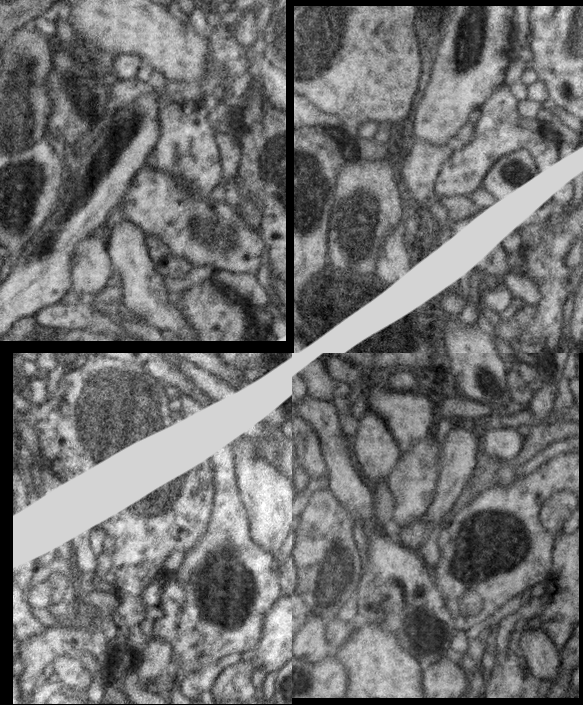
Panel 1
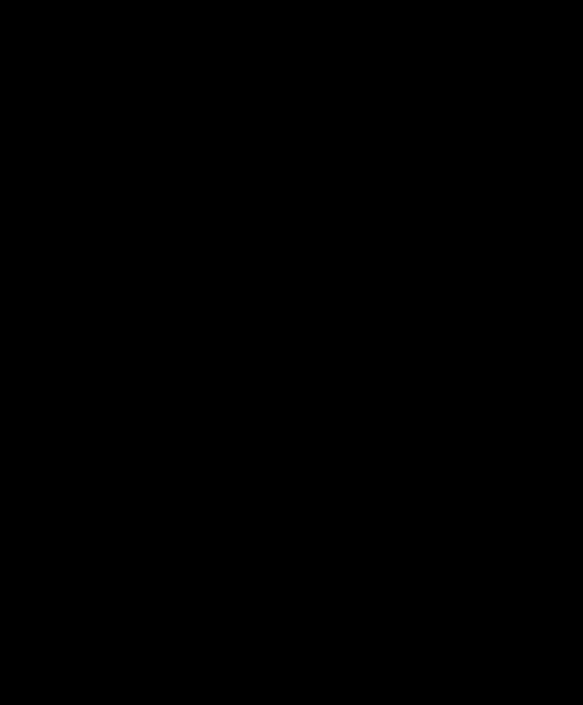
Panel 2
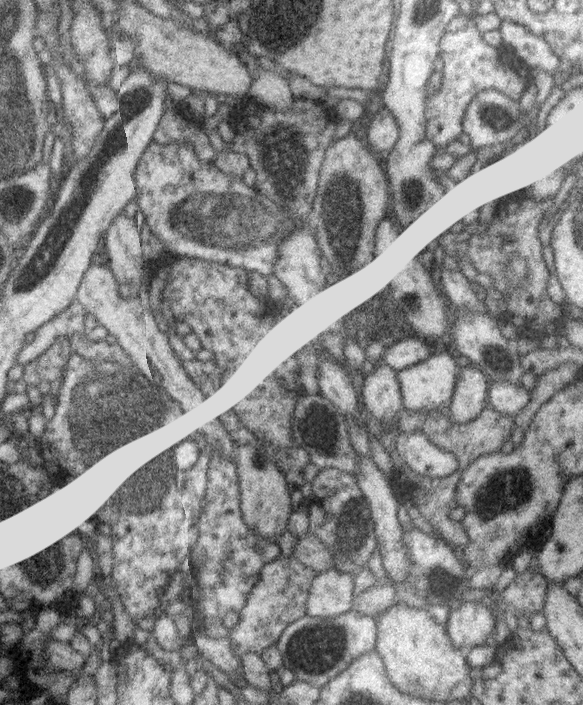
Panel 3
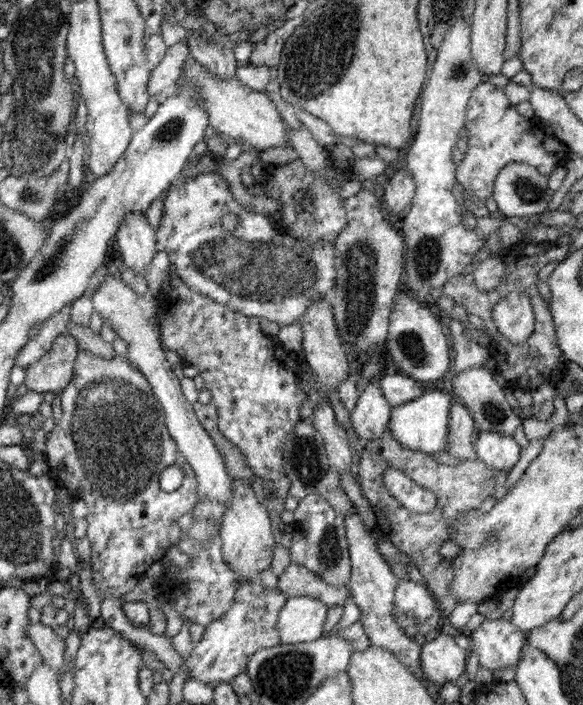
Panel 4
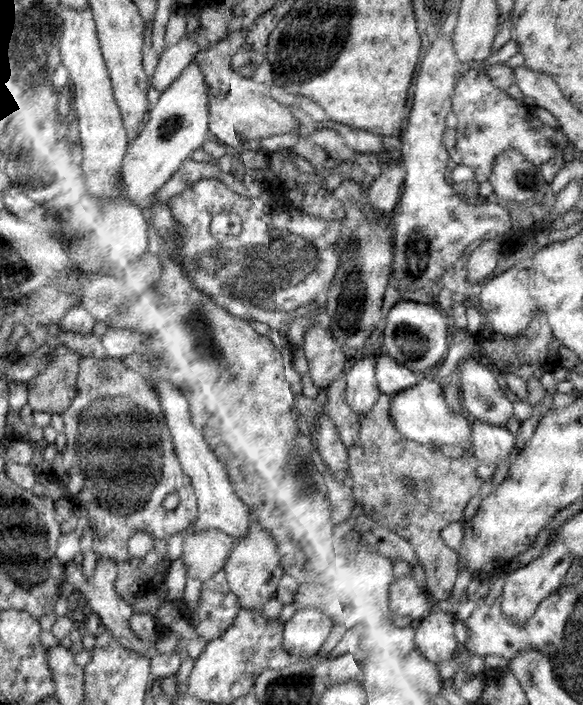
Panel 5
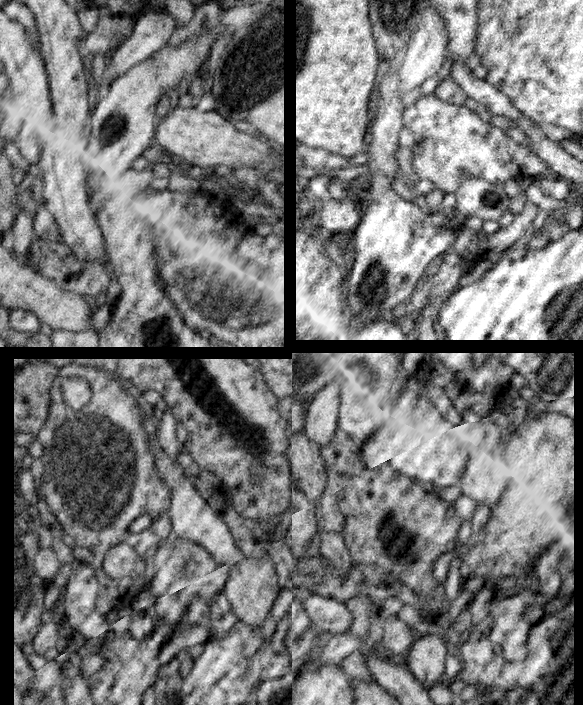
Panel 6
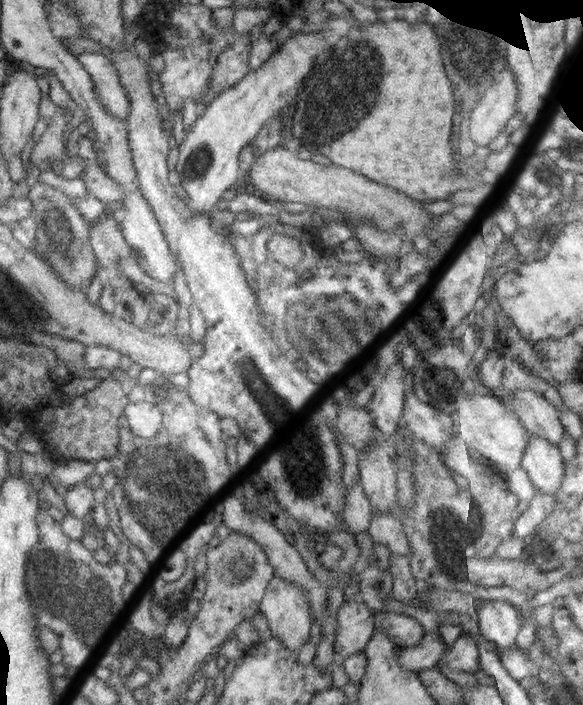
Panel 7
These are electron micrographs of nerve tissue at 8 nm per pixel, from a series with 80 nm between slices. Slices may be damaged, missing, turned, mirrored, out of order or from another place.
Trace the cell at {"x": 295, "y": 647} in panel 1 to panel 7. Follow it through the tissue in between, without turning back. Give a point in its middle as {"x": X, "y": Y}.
{"x": 355, "y": 623}

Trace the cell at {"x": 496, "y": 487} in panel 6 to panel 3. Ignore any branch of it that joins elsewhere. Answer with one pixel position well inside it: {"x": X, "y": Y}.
{"x": 510, "y": 398}

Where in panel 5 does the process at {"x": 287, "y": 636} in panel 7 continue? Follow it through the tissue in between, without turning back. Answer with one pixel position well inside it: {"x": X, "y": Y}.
{"x": 254, "y": 570}

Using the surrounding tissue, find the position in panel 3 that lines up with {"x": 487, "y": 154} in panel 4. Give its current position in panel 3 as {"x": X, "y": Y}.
{"x": 457, "y": 89}

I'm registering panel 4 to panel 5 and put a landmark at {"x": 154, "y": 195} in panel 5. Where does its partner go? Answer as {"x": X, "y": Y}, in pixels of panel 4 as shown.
{"x": 156, "y": 191}

